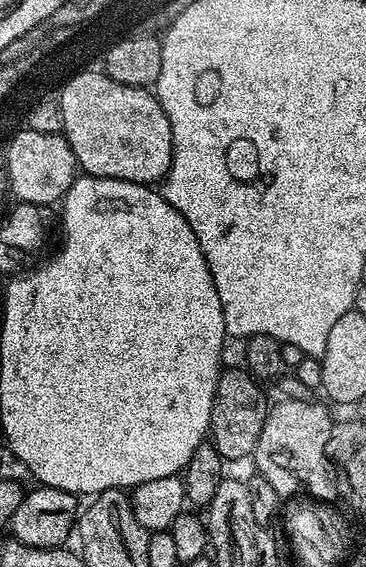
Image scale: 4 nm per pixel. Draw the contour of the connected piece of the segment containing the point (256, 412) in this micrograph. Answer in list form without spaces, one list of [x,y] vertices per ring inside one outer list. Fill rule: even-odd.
[[[225,369],[214,392],[210,442],[224,460],[251,459],[255,455],[258,436],[262,436],[262,428],[266,424],[266,416],[270,409],[270,402],[264,399],[264,394],[260,391],[261,383],[253,378],[247,369],[239,369]]]

